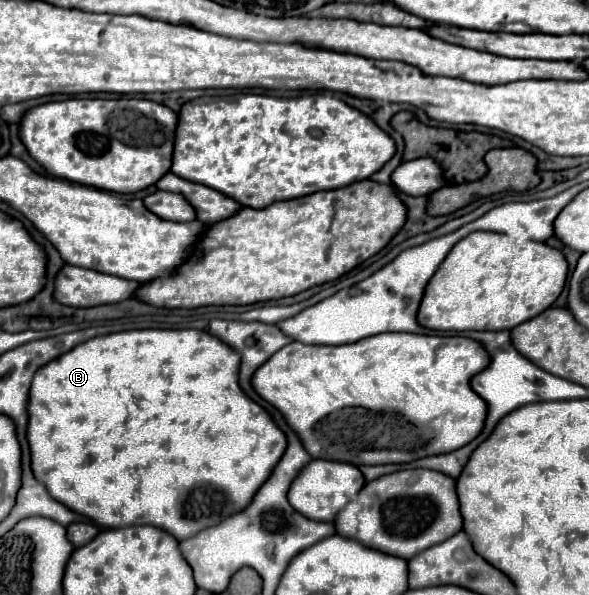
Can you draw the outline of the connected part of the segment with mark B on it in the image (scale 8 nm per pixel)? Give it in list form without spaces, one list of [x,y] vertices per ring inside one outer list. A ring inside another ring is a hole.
[[[139,329],[89,339],[85,345],[79,345],[77,349],[65,353],[65,357],[57,357],[57,361],[41,367],[37,371],[37,377],[33,379],[29,391],[31,417],[27,427],[33,473],[37,473],[37,479],[45,483],[49,493],[53,493],[53,497],[57,497],[59,501],[65,501],[69,509],[77,509],[77,513],[113,529],[147,523],[161,527],[183,541],[185,537],[193,537],[193,533],[199,533],[201,529],[225,521],[225,517],[241,513],[245,507],[249,507],[261,483],[267,481],[267,477],[281,461],[287,441],[283,431],[269,417],[269,413],[239,387],[239,365],[241,355],[233,347],[225,345],[219,337],[199,329]]]

